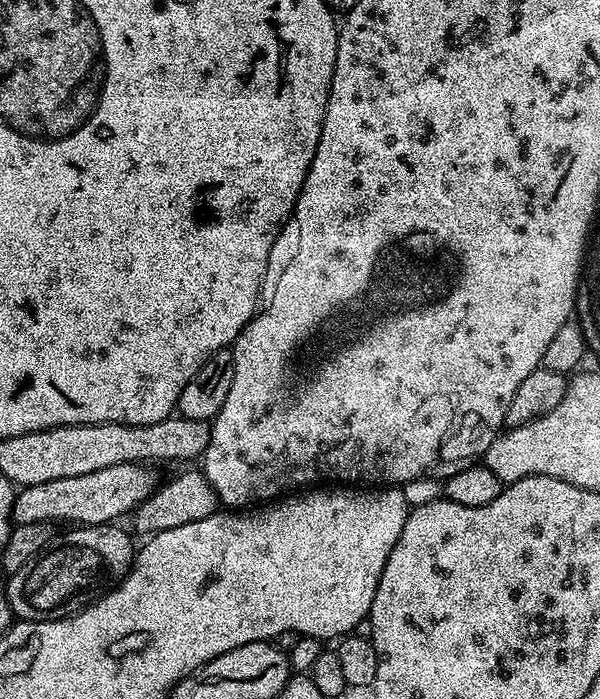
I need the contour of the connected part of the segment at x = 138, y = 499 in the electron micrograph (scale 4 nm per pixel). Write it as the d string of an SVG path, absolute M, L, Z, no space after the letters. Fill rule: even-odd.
M123 464L122 466L106 466L106 470L94 470L91 474L74 474L74 478L58 478L57 480L51 480L50 482L42 482L41 484L30 484L21 487L16 494L16 501L12 503L12 514L11 519L16 524L29 524L30 522L42 522L43 524L52 524L57 522L56 520L65 520L68 526L91 526L94 524L111 524L119 521L119 516L127 517L129 514L135 513L137 506L142 502L146 502L146 498L150 498L153 492L158 487L158 479L151 472L151 467L145 466L144 464Z

